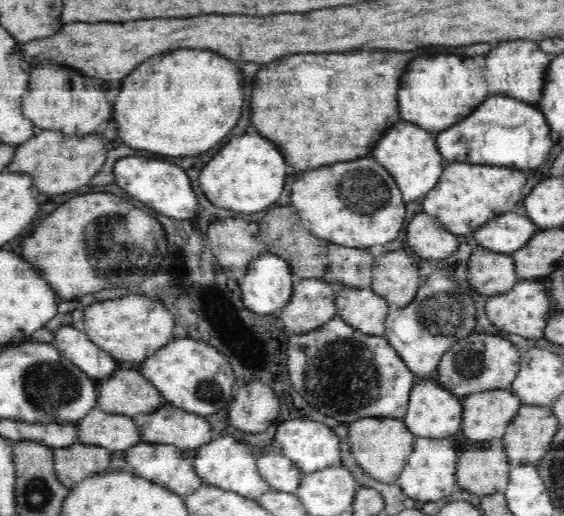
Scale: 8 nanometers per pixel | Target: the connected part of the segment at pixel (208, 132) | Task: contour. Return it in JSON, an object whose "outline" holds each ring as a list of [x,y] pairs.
{"outline":[[[183,49],[183,51],[173,51],[169,55],[163,55],[161,59],[155,57],[155,59],[147,59],[145,63],[141,63],[127,79],[123,79],[123,87],[121,87],[121,93],[115,101],[115,113],[113,113],[113,119],[117,121],[115,125],[117,127],[117,135],[121,137],[122,141],[125,141],[129,147],[133,149],[145,149],[145,151],[151,151],[151,153],[161,153],[161,155],[169,155],[169,157],[189,157],[189,155],[197,155],[197,153],[203,153],[207,149],[211,149],[213,145],[217,145],[239,121],[241,117],[241,105],[243,105],[243,83],[235,83],[235,77],[237,77],[237,69],[233,67],[233,63],[217,57],[213,51],[191,51],[191,49]]]}

